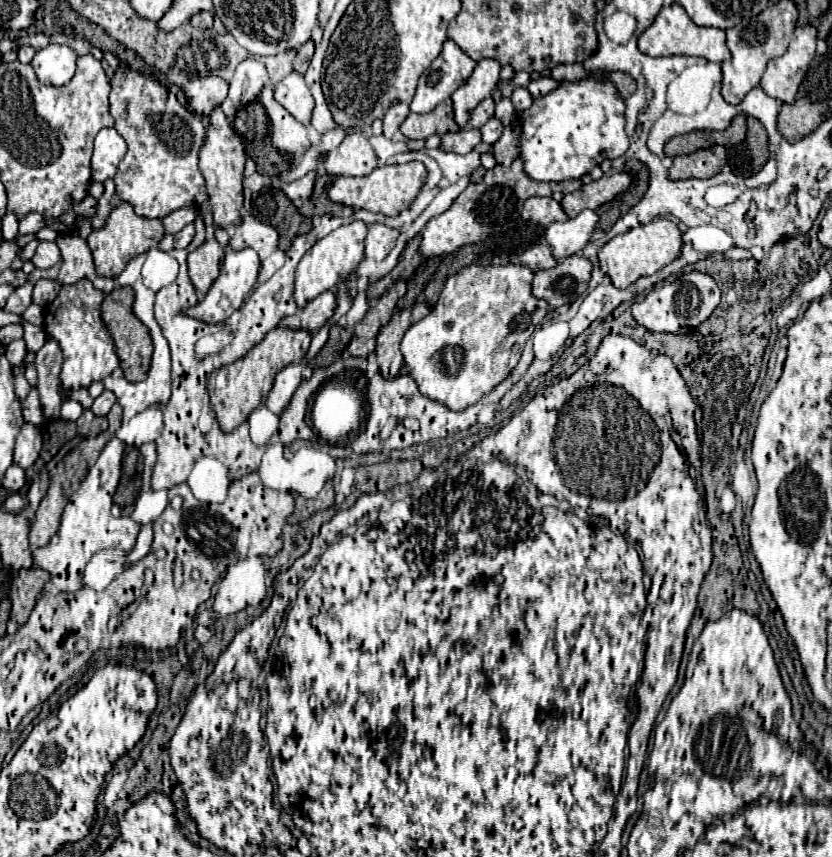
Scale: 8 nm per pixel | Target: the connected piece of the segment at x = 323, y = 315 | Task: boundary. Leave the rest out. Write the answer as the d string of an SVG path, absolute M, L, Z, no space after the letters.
M324 292L312 302L308 302L306 307L300 308L294 316L286 316L280 320L280 326L292 328L292 330L306 330L314 334L316 330L322 328L322 324L332 318L336 308L336 294L334 292Z

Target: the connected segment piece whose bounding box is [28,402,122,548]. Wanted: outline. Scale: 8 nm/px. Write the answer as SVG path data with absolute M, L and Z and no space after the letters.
M116 402L112 406L112 410L108 412L108 430L106 432L100 432L96 438L86 438L82 440L78 448L74 448L68 456L65 456L56 467L54 467L50 472L50 483L46 496L42 498L40 506L38 506L38 512L36 512L36 518L32 522L32 528L30 528L30 546L32 548L40 548L40 546L46 546L48 540L58 532L60 528L60 516L62 516L62 510L66 506L69 497L74 493L74 490L80 486L80 482L84 480L86 472L90 470L90 466L96 462L100 450L104 448L104 444L114 436L114 432L120 428L120 422L122 422L122 406Z

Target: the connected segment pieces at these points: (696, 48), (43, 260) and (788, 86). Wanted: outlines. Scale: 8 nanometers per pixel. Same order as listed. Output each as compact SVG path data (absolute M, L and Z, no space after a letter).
M670 4L662 6L660 14L654 18L654 22L638 36L638 48L640 52L648 56L674 56L674 54L684 54L684 56L702 56L710 62L722 62L730 58L730 50L726 48L726 34L720 28L700 28L696 26L686 10L680 4Z
M44 242L44 246L40 244L31 259L36 268L50 268L58 260L60 260L60 252L58 252L58 246L54 242Z
M798 26L792 42L788 44L786 54L768 62L760 88L772 98L792 104L806 70L814 60L814 50L816 30L812 26Z

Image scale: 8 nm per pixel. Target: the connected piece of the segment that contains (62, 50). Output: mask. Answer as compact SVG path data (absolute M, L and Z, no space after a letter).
M48 44L46 48L38 50L32 68L42 84L64 86L72 80L76 72L76 58L78 54L66 44Z

